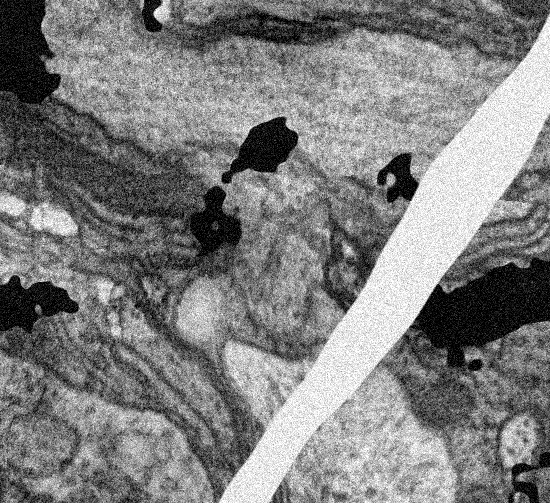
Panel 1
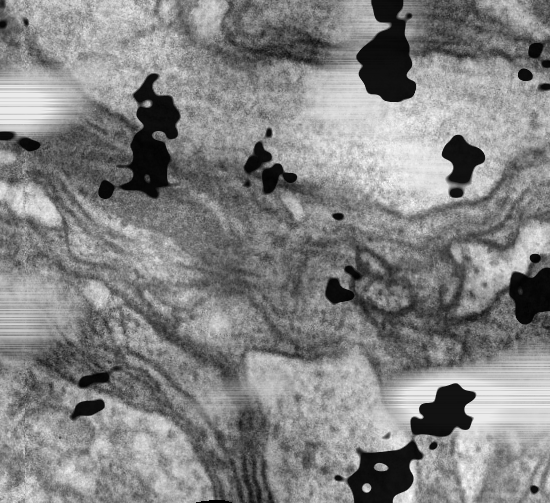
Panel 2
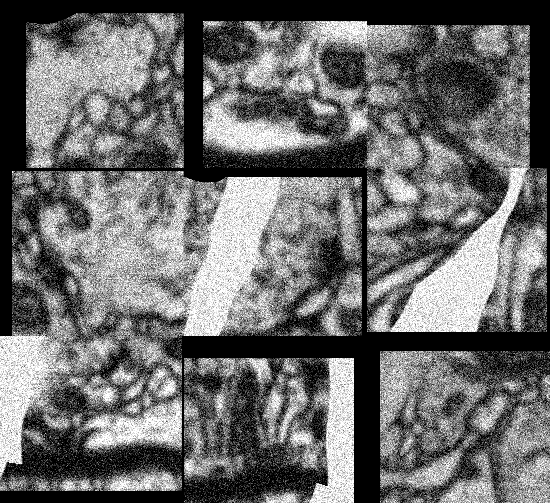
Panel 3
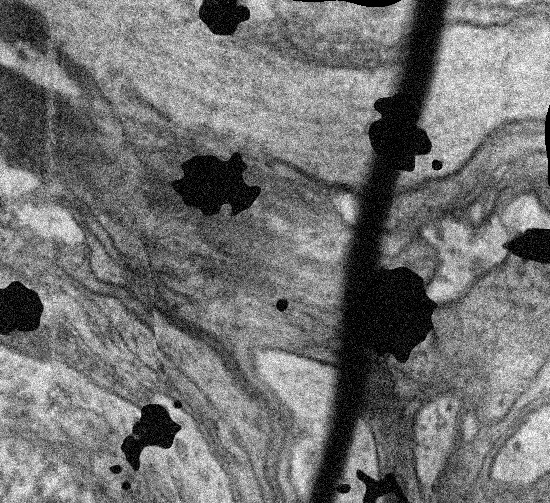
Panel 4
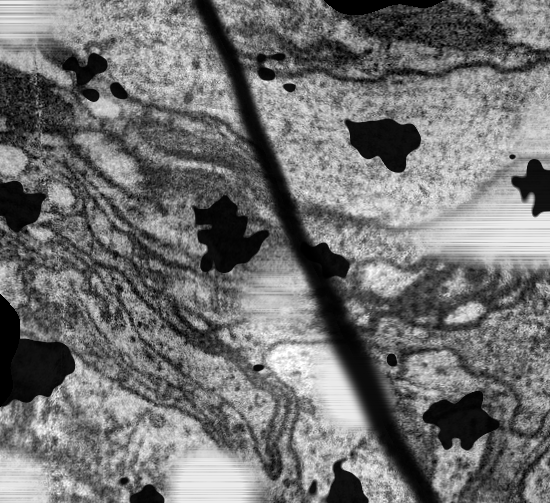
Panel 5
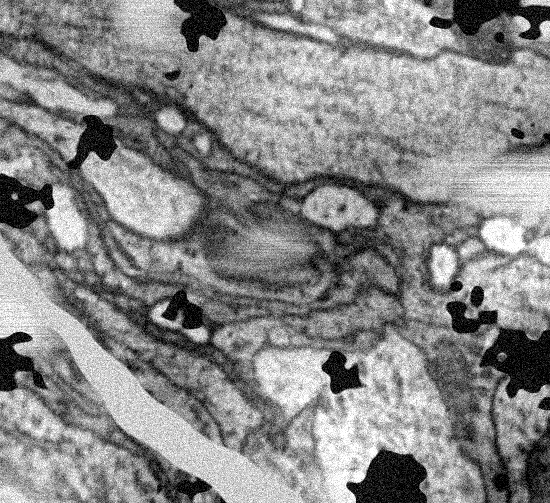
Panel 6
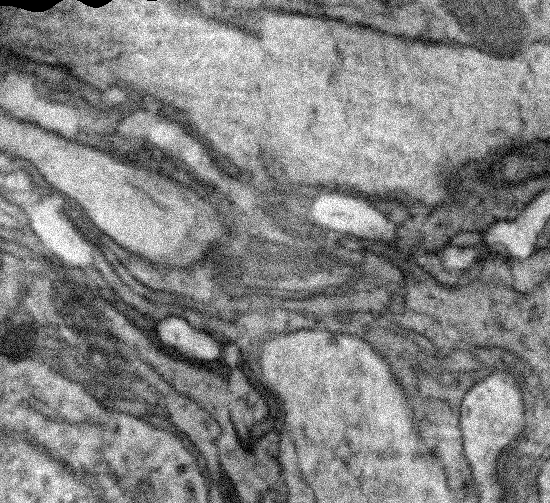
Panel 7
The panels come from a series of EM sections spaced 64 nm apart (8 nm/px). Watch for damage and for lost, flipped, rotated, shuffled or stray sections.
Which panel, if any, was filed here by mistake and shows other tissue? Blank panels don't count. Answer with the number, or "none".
3

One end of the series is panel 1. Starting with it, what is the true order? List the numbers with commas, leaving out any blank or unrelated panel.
1, 2, 4, 5, 6, 7

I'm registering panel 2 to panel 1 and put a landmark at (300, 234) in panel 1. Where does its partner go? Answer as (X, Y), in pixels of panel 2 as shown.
(321, 257)

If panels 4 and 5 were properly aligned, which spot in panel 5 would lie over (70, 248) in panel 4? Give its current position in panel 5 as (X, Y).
(71, 217)

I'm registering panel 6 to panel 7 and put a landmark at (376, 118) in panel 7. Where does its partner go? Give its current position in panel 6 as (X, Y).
(376, 121)

